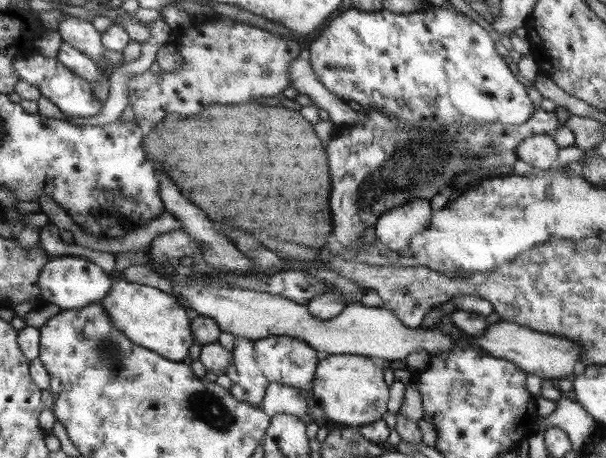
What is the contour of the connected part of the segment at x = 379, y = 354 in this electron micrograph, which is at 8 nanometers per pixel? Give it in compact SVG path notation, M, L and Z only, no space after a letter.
M174 279L172 281L173 291L186 301L186 304L192 309L196 310L199 315L207 316L218 323L218 326L224 332L231 332L234 336L244 335L248 339L262 339L273 336L292 336L309 343L309 346L314 348L321 355L332 354L356 354L357 356L369 357L372 360L379 360L381 362L404 361L408 355L413 352L425 350L430 356L434 354L441 354L442 351L448 351L455 346L456 342L452 340L452 336L442 334L440 330L432 328L410 328L405 325L393 313L384 307L369 307L362 303L351 303L344 307L344 310L331 319L320 319L314 317L310 313L309 307L301 303L294 302L293 299L284 298L282 295L270 294L266 291L254 291L244 288L228 288L228 284L224 286L216 286L214 282L206 280L190 280L184 284L178 284Z

